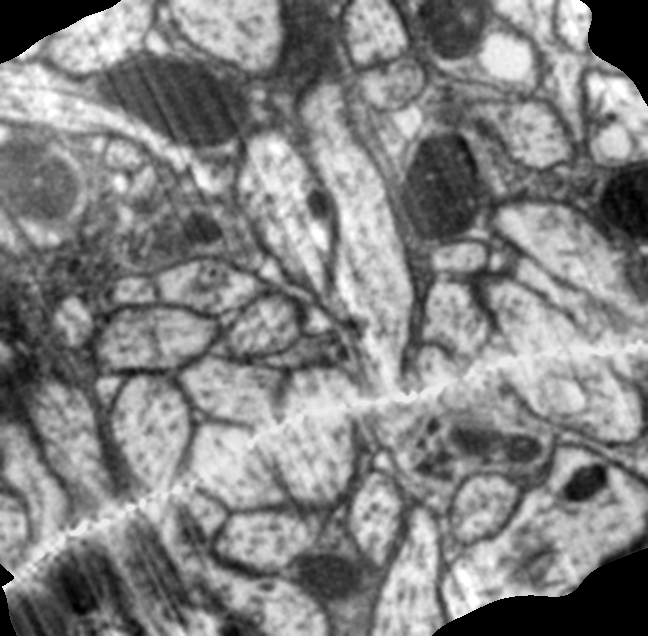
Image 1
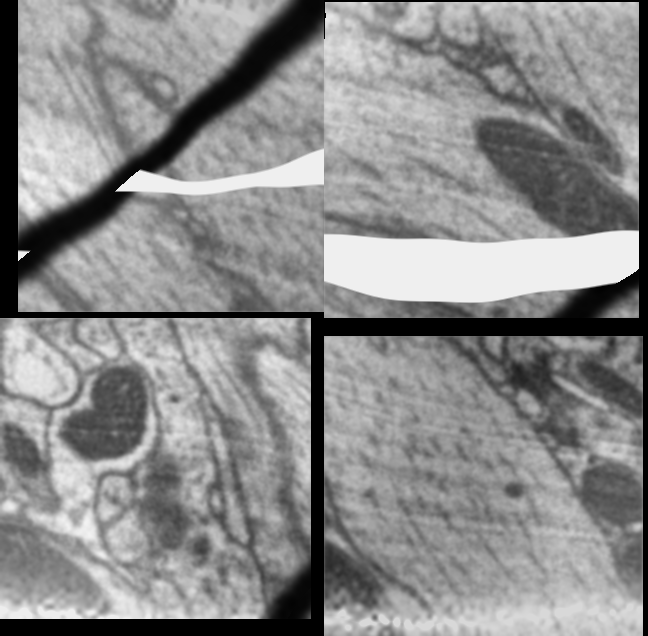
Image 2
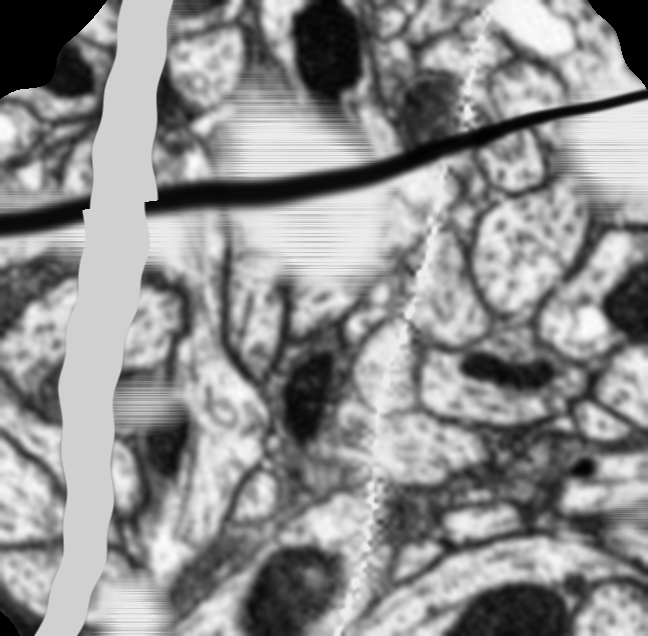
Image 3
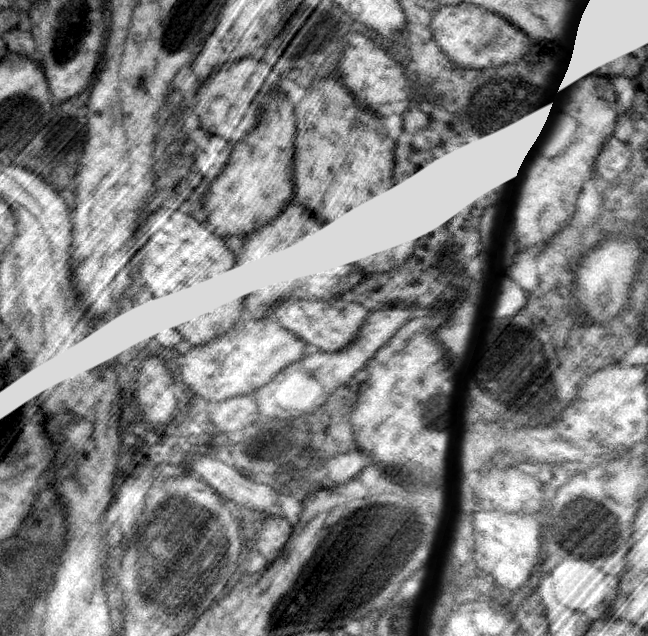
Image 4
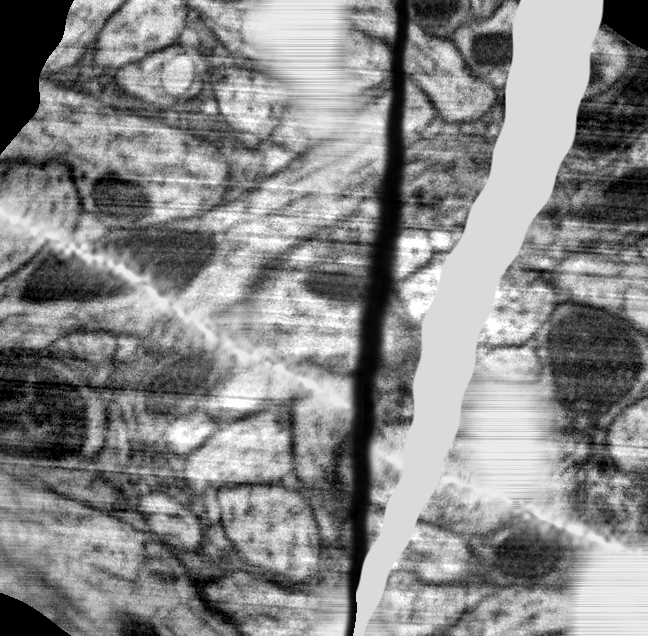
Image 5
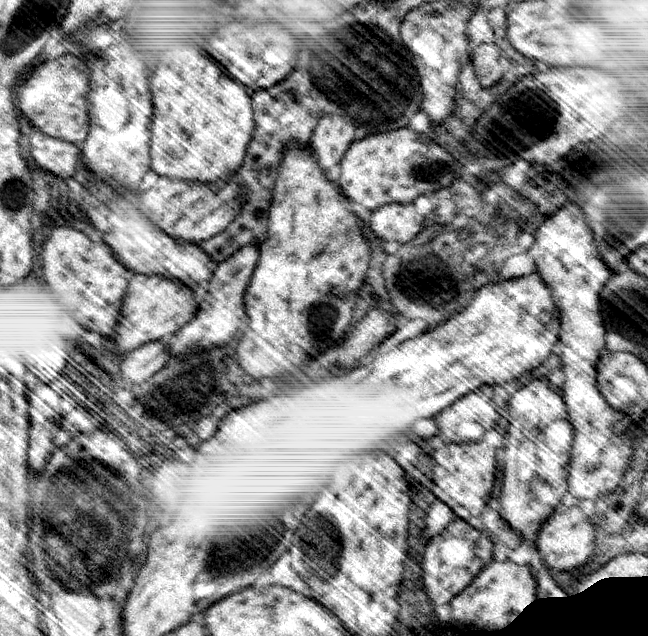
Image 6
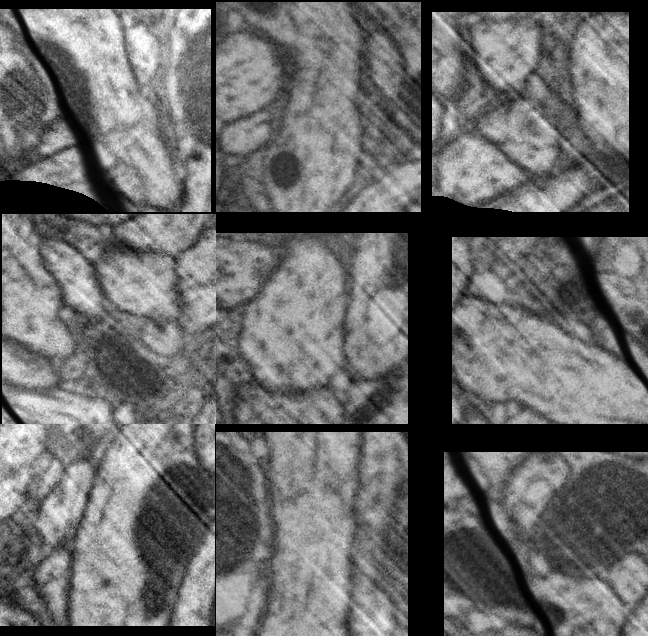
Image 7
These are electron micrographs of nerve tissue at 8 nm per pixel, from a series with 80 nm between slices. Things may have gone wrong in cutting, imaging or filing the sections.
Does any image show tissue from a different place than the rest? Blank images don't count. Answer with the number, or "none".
2

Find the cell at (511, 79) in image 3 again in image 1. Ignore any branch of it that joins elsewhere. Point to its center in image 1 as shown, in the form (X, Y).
(483, 504)

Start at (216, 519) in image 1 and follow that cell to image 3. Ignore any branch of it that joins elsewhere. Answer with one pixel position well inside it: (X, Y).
(596, 423)

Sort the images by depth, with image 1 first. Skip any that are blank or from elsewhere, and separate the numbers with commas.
1, 4, 5, 6, 7, 3

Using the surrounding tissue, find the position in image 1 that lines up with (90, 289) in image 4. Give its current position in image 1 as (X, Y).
(65, 424)

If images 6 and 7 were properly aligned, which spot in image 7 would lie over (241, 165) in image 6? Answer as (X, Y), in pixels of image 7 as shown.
(249, 388)

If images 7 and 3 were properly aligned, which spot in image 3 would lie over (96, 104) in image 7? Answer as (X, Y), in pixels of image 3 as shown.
(180, 491)

